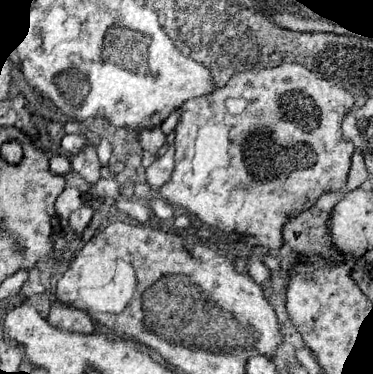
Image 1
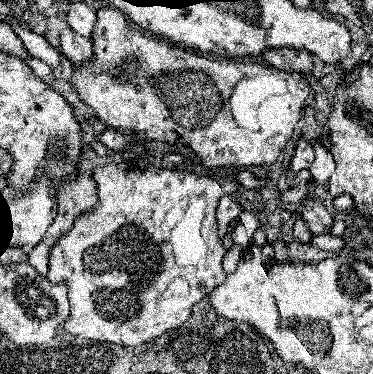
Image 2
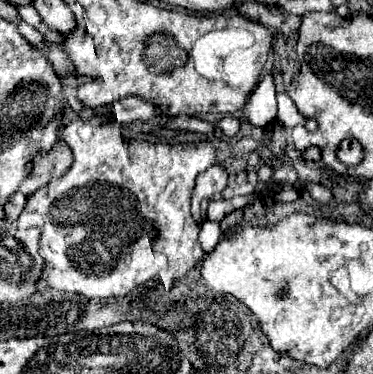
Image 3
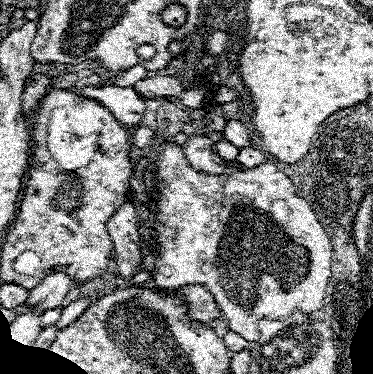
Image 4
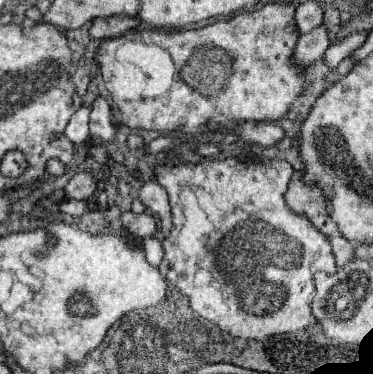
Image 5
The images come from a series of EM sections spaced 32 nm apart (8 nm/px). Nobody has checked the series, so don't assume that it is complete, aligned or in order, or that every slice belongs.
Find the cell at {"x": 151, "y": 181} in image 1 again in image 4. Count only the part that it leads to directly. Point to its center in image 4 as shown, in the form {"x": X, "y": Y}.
{"x": 201, "y": 151}

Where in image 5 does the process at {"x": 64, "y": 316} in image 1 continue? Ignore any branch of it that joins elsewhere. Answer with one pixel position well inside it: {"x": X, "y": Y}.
{"x": 103, "y": 28}

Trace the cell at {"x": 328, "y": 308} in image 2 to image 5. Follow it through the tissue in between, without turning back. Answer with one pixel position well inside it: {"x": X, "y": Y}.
{"x": 23, "y": 290}

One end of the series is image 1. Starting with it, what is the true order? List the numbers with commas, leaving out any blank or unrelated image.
1, 2, 5, 3, 4

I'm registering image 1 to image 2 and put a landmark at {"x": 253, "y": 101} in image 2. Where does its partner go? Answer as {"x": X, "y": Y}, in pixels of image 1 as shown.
{"x": 113, "y": 287}

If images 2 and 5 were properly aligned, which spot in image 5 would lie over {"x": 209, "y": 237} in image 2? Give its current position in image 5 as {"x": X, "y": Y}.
{"x": 176, "y": 227}

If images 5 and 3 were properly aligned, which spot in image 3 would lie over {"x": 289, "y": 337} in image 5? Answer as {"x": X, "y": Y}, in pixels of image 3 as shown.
{"x": 62, "y": 296}

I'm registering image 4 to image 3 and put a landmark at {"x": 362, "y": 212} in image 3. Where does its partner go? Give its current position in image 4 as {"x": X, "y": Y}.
{"x": 234, "y": 4}

